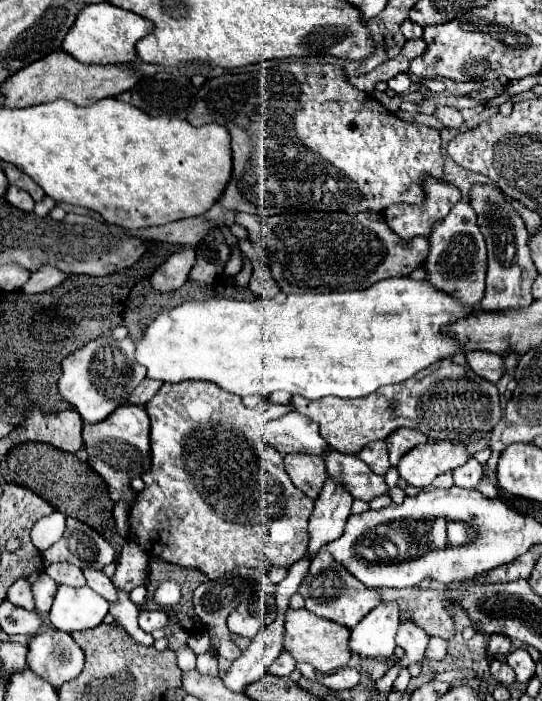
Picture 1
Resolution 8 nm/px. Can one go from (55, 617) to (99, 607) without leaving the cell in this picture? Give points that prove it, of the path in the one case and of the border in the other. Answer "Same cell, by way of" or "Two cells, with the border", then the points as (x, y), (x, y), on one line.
Same cell, by way of (77, 607)

